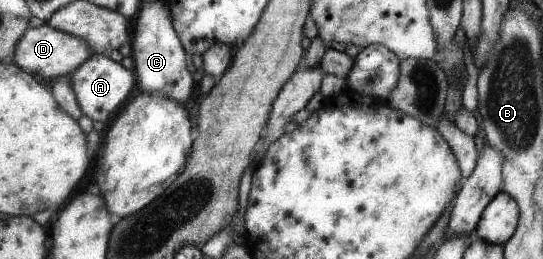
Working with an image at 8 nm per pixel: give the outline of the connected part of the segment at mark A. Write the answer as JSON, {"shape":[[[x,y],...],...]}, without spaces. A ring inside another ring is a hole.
{"shape":[[[92,54],[81,66],[74,69],[69,76],[71,89],[77,96],[82,114],[93,121],[101,121],[104,124],[119,109],[121,101],[125,101],[125,97],[129,95],[129,91],[133,87],[133,81],[135,81],[133,73],[123,69],[119,62],[111,60],[107,54]]]}

